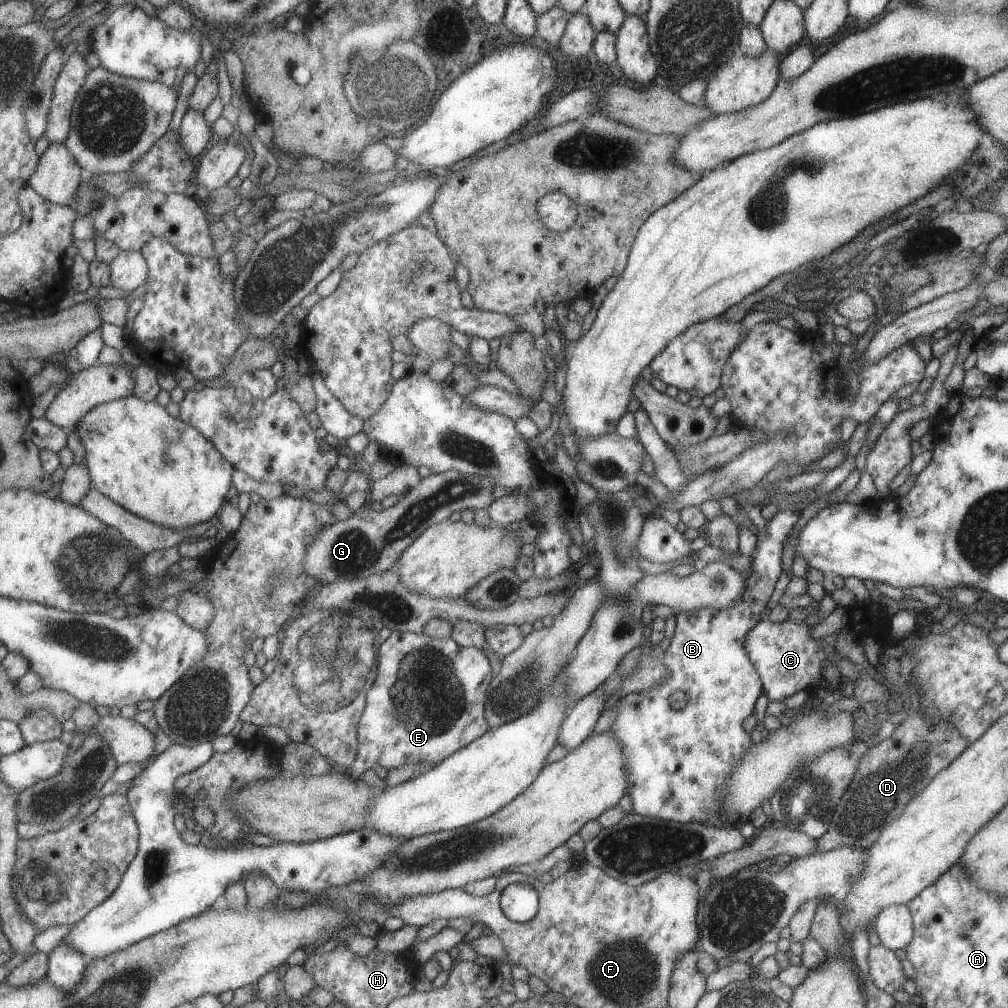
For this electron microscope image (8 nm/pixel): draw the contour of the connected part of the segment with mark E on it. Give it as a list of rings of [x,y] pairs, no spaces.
[[[391,631],[390,636],[378,646],[376,678],[366,693],[364,710],[359,718],[357,758],[347,771],[349,778],[359,780],[360,775],[375,764],[387,770],[409,764],[433,767],[477,740],[489,730],[484,706],[491,678],[491,666],[483,650],[458,646],[452,639]]]

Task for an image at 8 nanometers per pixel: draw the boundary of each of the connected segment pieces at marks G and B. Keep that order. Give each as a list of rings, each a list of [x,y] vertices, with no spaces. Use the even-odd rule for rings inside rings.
[[[453,470],[431,473],[402,496],[391,508],[374,512],[366,504],[341,521],[321,528],[303,556],[303,570],[317,580],[318,586],[340,579],[353,580],[390,571],[403,550],[429,526],[447,521],[453,512],[487,508],[493,501],[493,489],[485,476],[465,476]]]
[[[791,506],[778,512],[765,522],[765,536],[758,536],[755,550],[748,557],[751,574],[745,578],[745,592],[727,608],[697,608],[693,612],[676,614],[676,626],[671,643],[663,652],[662,664],[667,669],[666,677],[648,692],[631,692],[621,695],[615,706],[615,717],[609,727],[617,744],[621,744],[621,754],[625,762],[625,794],[631,800],[632,812],[640,816],[677,823],[700,823],[705,826],[726,828],[717,818],[721,788],[727,782],[737,760],[749,748],[751,734],[742,727],[743,720],[753,715],[754,704],[762,691],[759,673],[748,660],[743,648],[747,632],[762,620],[767,602],[773,594],[781,570],[782,546],[791,534],[800,517],[799,510]],[[681,690],[687,698],[683,710],[673,710],[669,706],[669,696]]]

